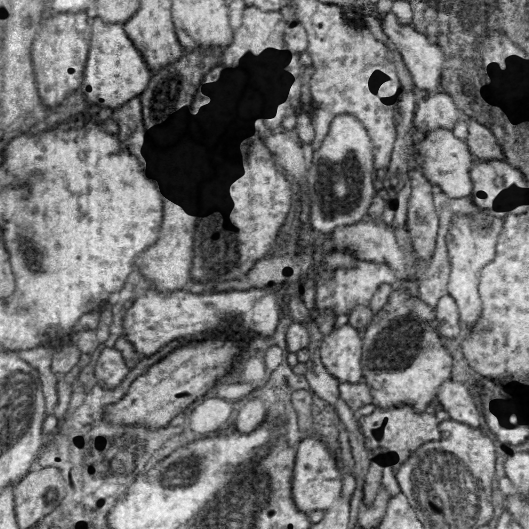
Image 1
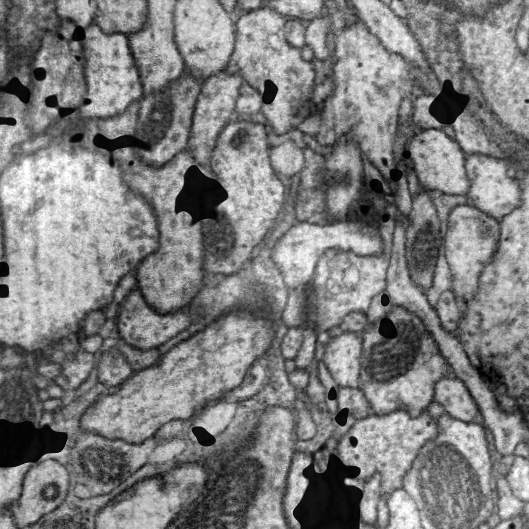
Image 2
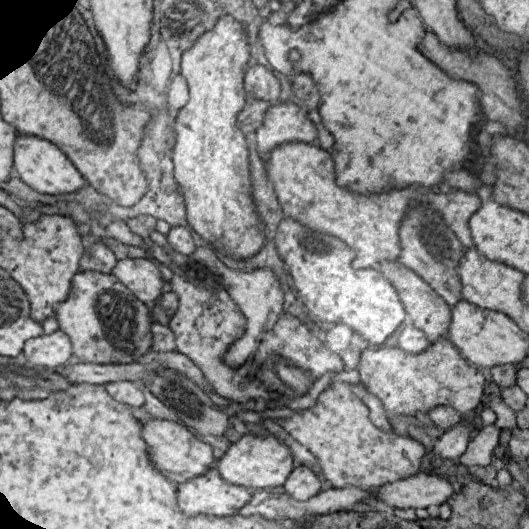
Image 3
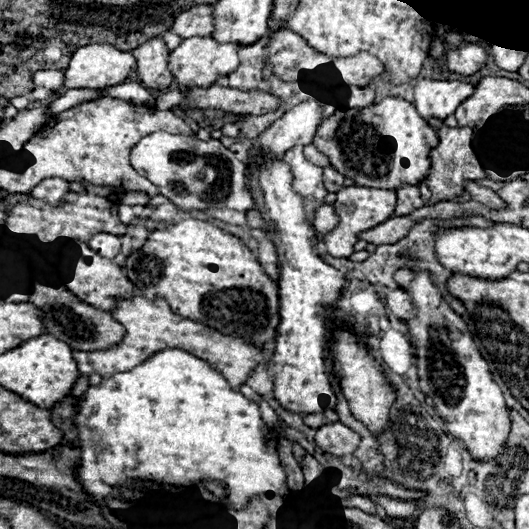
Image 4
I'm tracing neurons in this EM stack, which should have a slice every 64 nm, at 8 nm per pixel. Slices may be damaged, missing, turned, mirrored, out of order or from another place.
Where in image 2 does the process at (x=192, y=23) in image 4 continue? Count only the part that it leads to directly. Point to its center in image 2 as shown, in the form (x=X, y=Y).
(x=470, y=134)

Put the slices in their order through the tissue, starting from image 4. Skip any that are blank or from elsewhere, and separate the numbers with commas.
4, 1, 2, 3

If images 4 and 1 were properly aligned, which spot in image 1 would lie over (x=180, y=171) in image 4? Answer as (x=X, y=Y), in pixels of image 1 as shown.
(x=339, y=163)

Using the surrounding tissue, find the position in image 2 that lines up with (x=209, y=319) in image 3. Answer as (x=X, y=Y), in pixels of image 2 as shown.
(x=340, y=281)

